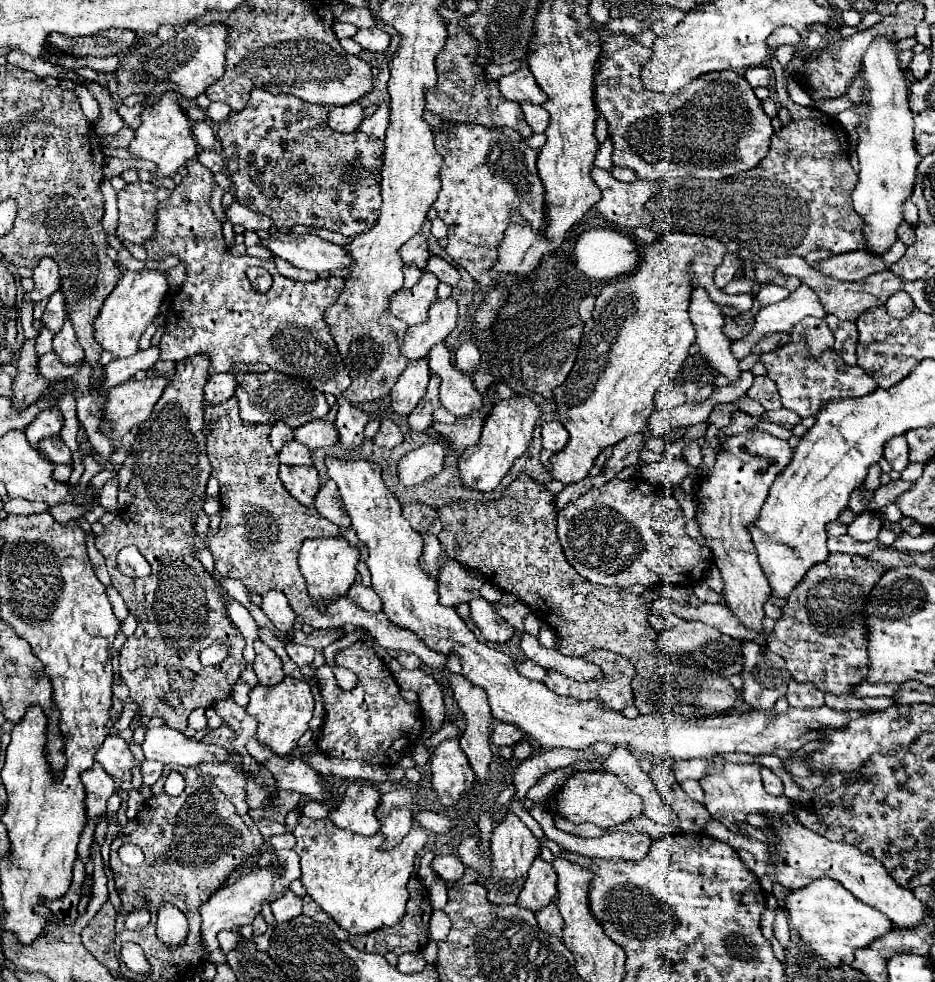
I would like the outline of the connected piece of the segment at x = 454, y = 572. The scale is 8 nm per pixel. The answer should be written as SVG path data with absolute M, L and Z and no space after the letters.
M453 558L441 562L437 582L439 582L441 604L453 604L453 606L477 598L479 588L485 584L483 578L473 578L469 570L463 564L455 562Z

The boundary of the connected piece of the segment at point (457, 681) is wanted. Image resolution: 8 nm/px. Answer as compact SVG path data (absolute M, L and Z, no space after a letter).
M441 672L441 674L451 680L451 688L453 688L455 700L457 700L457 704L459 704L459 708L463 710L465 720L467 720L467 728L465 728L461 740L459 740L461 750L465 752L465 756L469 758L471 768L475 770L477 782L479 782L481 786L485 786L485 784L487 784L487 778L489 778L491 756L493 756L493 754L491 754L491 742L489 742L489 736L491 736L489 726L494 722L487 700L487 694L482 688L471 688L471 684L467 684L467 680L463 680L463 674L449 674L449 672Z

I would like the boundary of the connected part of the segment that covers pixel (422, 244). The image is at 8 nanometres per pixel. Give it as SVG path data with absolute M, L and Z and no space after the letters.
M417 232L407 244L403 244L401 248L401 258L403 262L409 266L409 264L415 264L417 268L423 270L423 266L427 264L429 260L429 252L427 252L427 236L423 232Z

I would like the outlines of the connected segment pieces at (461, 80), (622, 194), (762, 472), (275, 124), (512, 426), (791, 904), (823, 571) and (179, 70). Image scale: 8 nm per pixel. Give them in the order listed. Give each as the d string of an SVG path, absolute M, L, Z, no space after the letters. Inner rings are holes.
M445 20L445 26L449 34L443 50L437 54L435 60L439 80L433 90L425 90L425 110L441 116L447 122L473 122L483 126L515 128L517 132L521 132L523 138L529 138L533 130L527 124L521 106L503 98L497 80L485 78L485 68L475 62L479 56L479 42L459 24L451 24Z
M781 26L773 30L773 34L765 40L771 68L777 78L777 98L779 104L789 108L791 122L781 126L779 132L773 134L767 158L753 170L725 178L725 180L635 180L635 182L619 182L611 176L611 172L595 168L591 178L603 192L603 202L597 202L595 208L613 224L621 228L651 228L655 232L683 232L715 238L723 244L737 242L741 248L761 256L761 258L783 258L783 256L801 256L805 258L811 250L829 250L831 254L843 254L853 250L865 250L863 240L863 220L855 216L851 208L851 192L855 188L857 174L849 164L849 136L841 122L835 116L829 116L817 108L807 108L795 104L787 94L787 80L781 64L775 58L775 50L783 44L795 46L801 40L799 32L791 26Z
M749 430L727 436L721 442L721 452L717 454L711 474L699 480L697 490L699 506L695 518L699 522L701 536L707 540L713 560L721 572L725 606L745 628L755 630L757 634L763 634L763 604L769 600L769 582L757 560L757 550L747 526L755 522L755 516L759 516L759 508L763 506L775 476L787 468L791 458L793 450L789 442L767 432Z
M255 88L249 104L219 124L217 138L223 146L227 174L239 204L269 216L279 230L289 230L291 226L301 224L309 228L325 228L351 238L371 228L371 224L375 224L375 216L379 216L379 166L383 162L383 142L367 134L327 132L327 128L323 128L327 112L329 110L325 106L299 100L291 94L275 96ZM347 166L355 168L355 174L359 176L355 184L343 180L343 170Z
M517 396L513 400L497 400L493 406L493 414L483 426L479 442L475 446L469 446L457 462L463 486L479 492L493 492L499 482L509 474L513 462L529 448L539 416L539 406L527 396Z
M819 878L807 884L805 888L793 890L785 896L785 900L779 904L779 908L787 910L789 914L789 926L795 930L795 934L823 960L827 960L833 966L851 964L853 952L857 948L865 948L875 938L891 932L891 920L883 916L879 910L863 904L857 900L851 892L847 892L841 884L835 884L833 880Z
M837 552L829 554L823 564L811 568L811 572L807 572L807 576L793 588L787 596L787 604L783 606L781 620L775 622L775 630L771 634L761 636L761 642L785 660L795 682L809 682L821 692L831 694L851 694L851 688L863 682L863 672L867 670L867 650L863 648L863 626L859 624L859 612L881 574L883 572L879 572L875 564L861 556Z
M187 24L183 30L177 32L177 36L173 38L173 42L163 42L159 48L151 50L145 60L141 62L141 74L135 72L133 74L133 82L145 82L145 80L153 80L153 82L171 82L175 84L177 92L183 98L197 98L199 94L203 94L211 84L215 84L223 72L225 72L225 42L227 38L227 28L223 28L223 24L209 24L205 28L197 28L193 24Z

